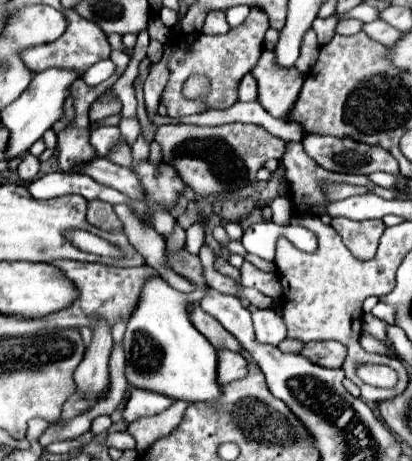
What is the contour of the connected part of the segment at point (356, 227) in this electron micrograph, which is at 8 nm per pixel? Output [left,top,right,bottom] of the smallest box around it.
[330,217,386,257]

